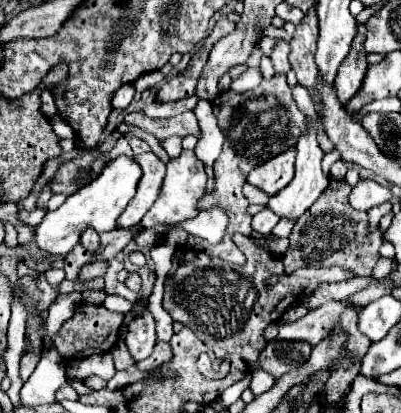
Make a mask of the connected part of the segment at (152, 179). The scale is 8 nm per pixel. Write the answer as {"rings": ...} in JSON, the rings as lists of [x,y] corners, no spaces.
{"rings":[[[152,151],[136,155],[134,161],[138,161],[138,165],[140,165],[142,177],[138,181],[136,195],[132,197],[132,201],[124,209],[124,213],[118,217],[118,229],[128,229],[142,221],[146,211],[158,199],[160,187],[162,187],[162,177],[166,173],[166,165]]]}

